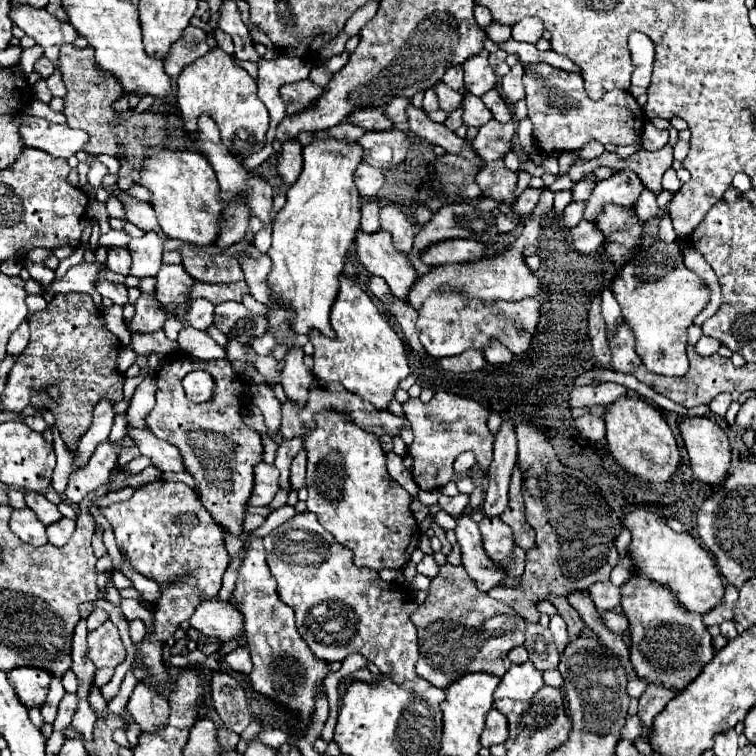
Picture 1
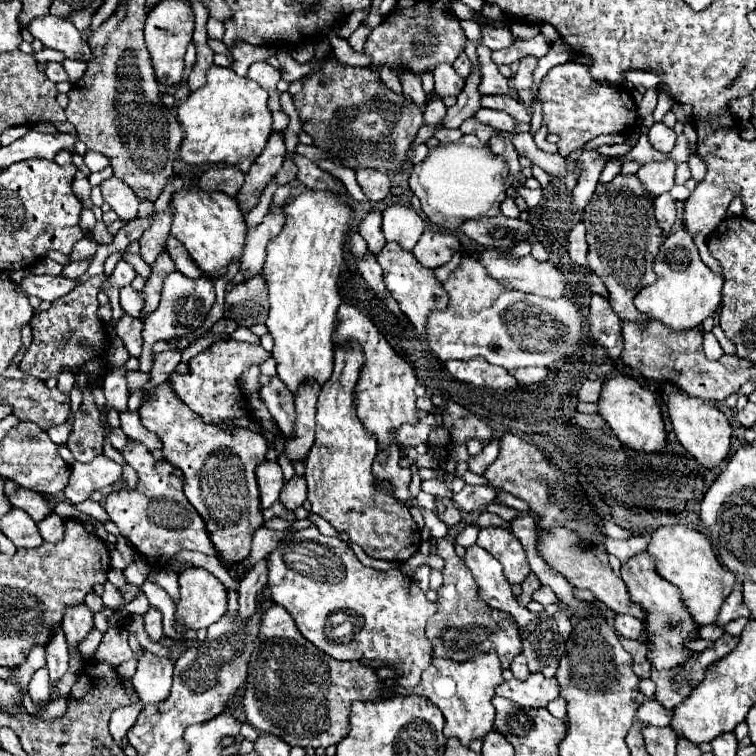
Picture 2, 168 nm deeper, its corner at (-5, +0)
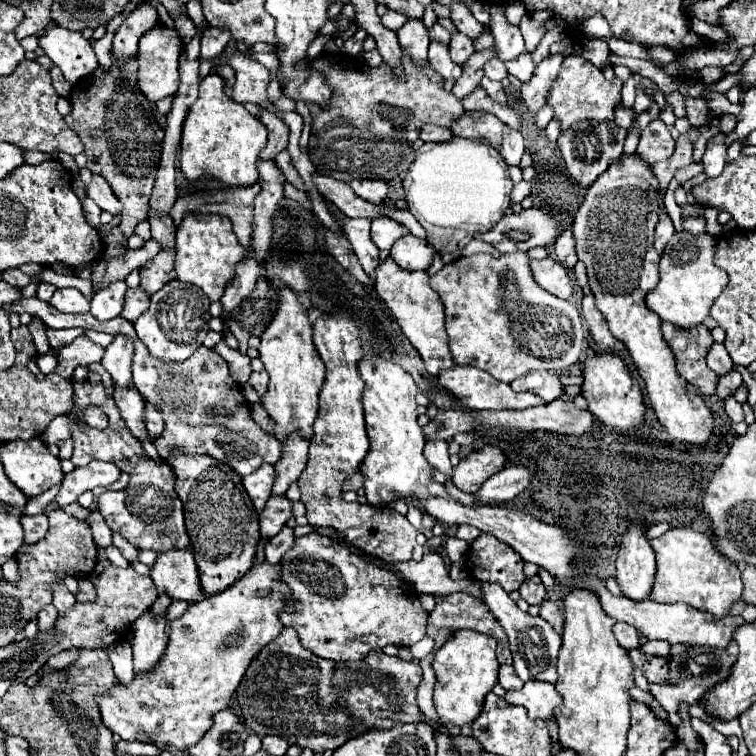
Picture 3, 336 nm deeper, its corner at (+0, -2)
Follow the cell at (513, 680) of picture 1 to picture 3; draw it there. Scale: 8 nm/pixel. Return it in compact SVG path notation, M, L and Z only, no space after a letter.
M529 680L517 692L505 692L505 700L509 704L523 706L533 720L547 720L553 716L553 708L561 704L561 696L553 684Z

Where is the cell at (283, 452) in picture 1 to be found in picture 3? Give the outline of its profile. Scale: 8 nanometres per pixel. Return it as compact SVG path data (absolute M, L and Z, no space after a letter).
M261 370L261 372L253 372L251 378L249 378L249 384L257 390L257 394L263 394L265 392L265 386L267 386L269 378L267 378L267 372Z

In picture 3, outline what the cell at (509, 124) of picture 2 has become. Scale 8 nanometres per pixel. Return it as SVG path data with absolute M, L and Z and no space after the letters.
M509 126L503 128L503 146L501 146L501 156L509 166L519 166L521 156L523 156L523 136L519 130L511 130Z

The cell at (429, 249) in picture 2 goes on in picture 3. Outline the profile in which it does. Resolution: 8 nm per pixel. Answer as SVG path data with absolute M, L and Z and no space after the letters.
M407 234L401 236L393 246L391 246L391 258L403 268L403 270L427 270L431 260L435 256L433 246L429 242Z

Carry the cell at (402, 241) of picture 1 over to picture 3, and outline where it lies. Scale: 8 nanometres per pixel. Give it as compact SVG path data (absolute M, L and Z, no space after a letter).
M387 216L377 218L377 220L371 222L371 240L379 250L389 250L393 246L393 242L397 238L401 238L403 234L407 234L407 232L409 230L403 224L395 222Z

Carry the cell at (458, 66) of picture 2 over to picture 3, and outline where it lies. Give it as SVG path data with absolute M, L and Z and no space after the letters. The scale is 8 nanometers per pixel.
M453 32L451 34L451 42L449 42L449 48L451 48L451 58L457 62L457 64L463 64L475 50L473 50L473 40L459 34L459 32Z

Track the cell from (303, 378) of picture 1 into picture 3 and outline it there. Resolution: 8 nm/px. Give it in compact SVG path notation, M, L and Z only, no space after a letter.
M293 434L289 442L285 442L283 456L275 464L277 478L273 484L273 496L283 496L287 488L301 476L307 464L307 448L309 448L309 442L305 442L303 438L297 438L297 434Z

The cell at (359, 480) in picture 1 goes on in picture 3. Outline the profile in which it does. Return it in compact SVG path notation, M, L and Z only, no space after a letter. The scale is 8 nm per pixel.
M331 312L325 314L321 318L317 318L317 322L313 324L313 344L327 368L327 378L323 384L323 390L319 394L319 416L317 422L313 426L315 436L311 438L309 444L309 462L307 468L303 470L301 478L297 480L299 490L301 490L301 502L307 508L307 520L313 526L331 526L341 530L351 544L355 544L359 550L377 556L385 562L407 562L411 560L411 552L415 548L415 536L417 530L409 524L409 520L395 512L395 510L373 510L373 506L369 504L357 504L357 502L343 502L341 500L341 484L353 474L357 472L357 466L363 462L367 450L369 450L369 438L365 432L365 418L363 418L363 410L361 410L361 390L363 390L363 382L359 376L359 360L363 356L361 350L361 336L359 336L359 328L353 324L353 318L349 312Z

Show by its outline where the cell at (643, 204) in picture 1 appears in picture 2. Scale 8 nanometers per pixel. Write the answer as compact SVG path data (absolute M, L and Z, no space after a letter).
M660 194L654 198L654 216L664 232L670 232L676 224L676 204L670 194Z

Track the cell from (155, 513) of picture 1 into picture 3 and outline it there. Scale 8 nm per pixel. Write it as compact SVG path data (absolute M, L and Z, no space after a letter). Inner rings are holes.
M73 380L73 406L67 410L67 416L75 416L71 422L71 440L73 440L73 464L87 464L89 454L95 460L107 460L115 462L119 470L129 474L127 488L119 492L103 492L97 500L97 508L103 514L107 526L113 532L119 532L127 542L131 542L135 548L143 550L169 550L169 548L187 548L189 536L183 522L183 504L175 492L175 474L171 466L163 460L153 460L143 450L141 442L133 438L129 432L125 420L121 418L121 412L111 396L107 396L105 386L93 384L89 380ZM89 406L99 406L107 418L109 426L105 430L91 428L85 420L81 420L81 414Z

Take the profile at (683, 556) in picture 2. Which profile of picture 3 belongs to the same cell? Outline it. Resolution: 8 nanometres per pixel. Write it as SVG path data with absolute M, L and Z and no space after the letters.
M673 528L663 536L651 540L651 546L657 554L657 574L653 590L649 594L653 602L687 602L697 610L705 610L715 618L723 618L741 598L743 584L737 564L727 560L707 534L691 528Z

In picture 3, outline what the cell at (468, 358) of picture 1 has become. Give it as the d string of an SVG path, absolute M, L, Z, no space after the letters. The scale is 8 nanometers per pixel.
M453 366L449 370L441 370L439 384L455 398L461 406L469 410L521 410L532 406L547 404L537 394L529 392L513 392L513 388L505 382L495 380L491 374L485 374L485 370L477 370L475 366Z

